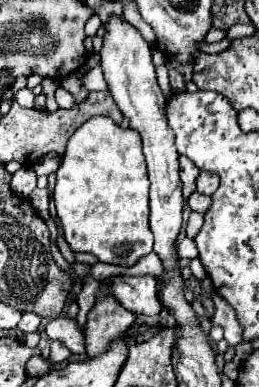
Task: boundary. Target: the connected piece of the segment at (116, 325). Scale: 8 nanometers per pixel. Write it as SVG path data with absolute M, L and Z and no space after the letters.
M101 287L97 293L95 305L87 315L87 327L85 327L85 343L87 343L87 355L97 357L109 347L121 333L129 331L133 327L135 315L127 311L111 293L109 287Z

